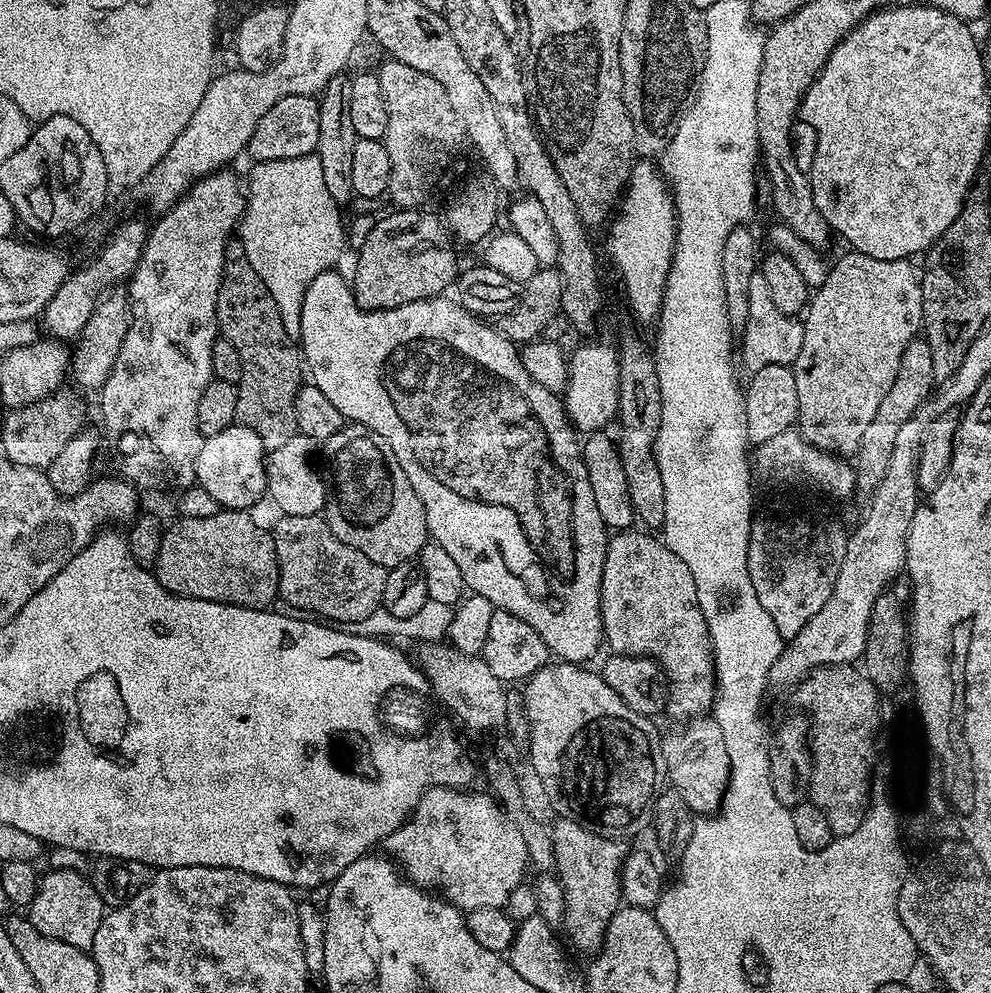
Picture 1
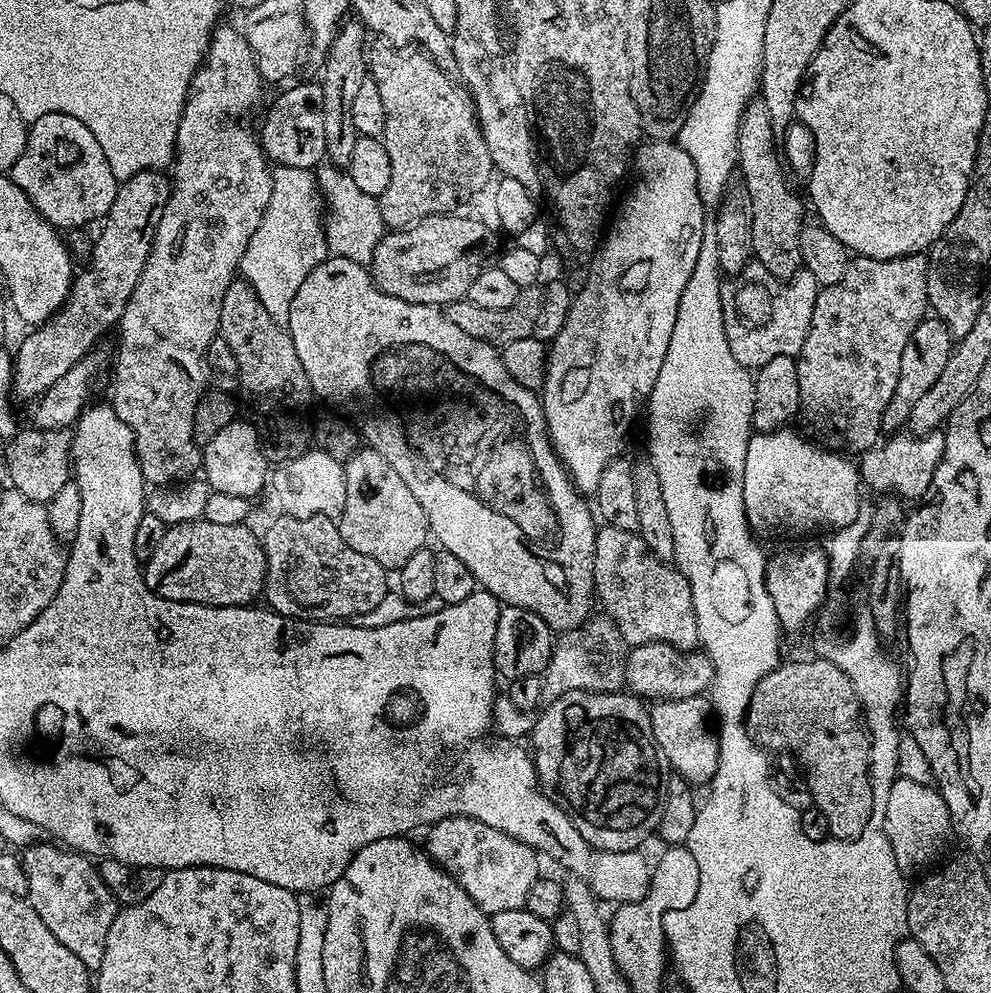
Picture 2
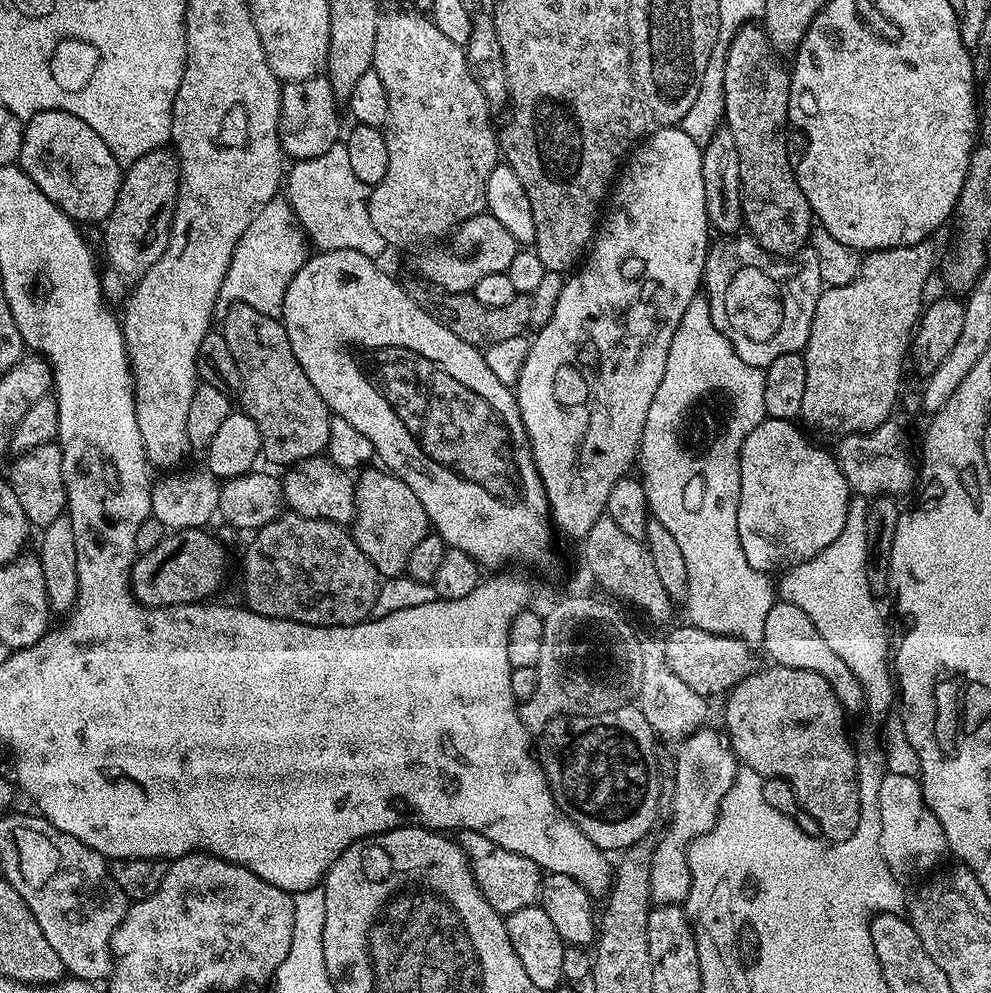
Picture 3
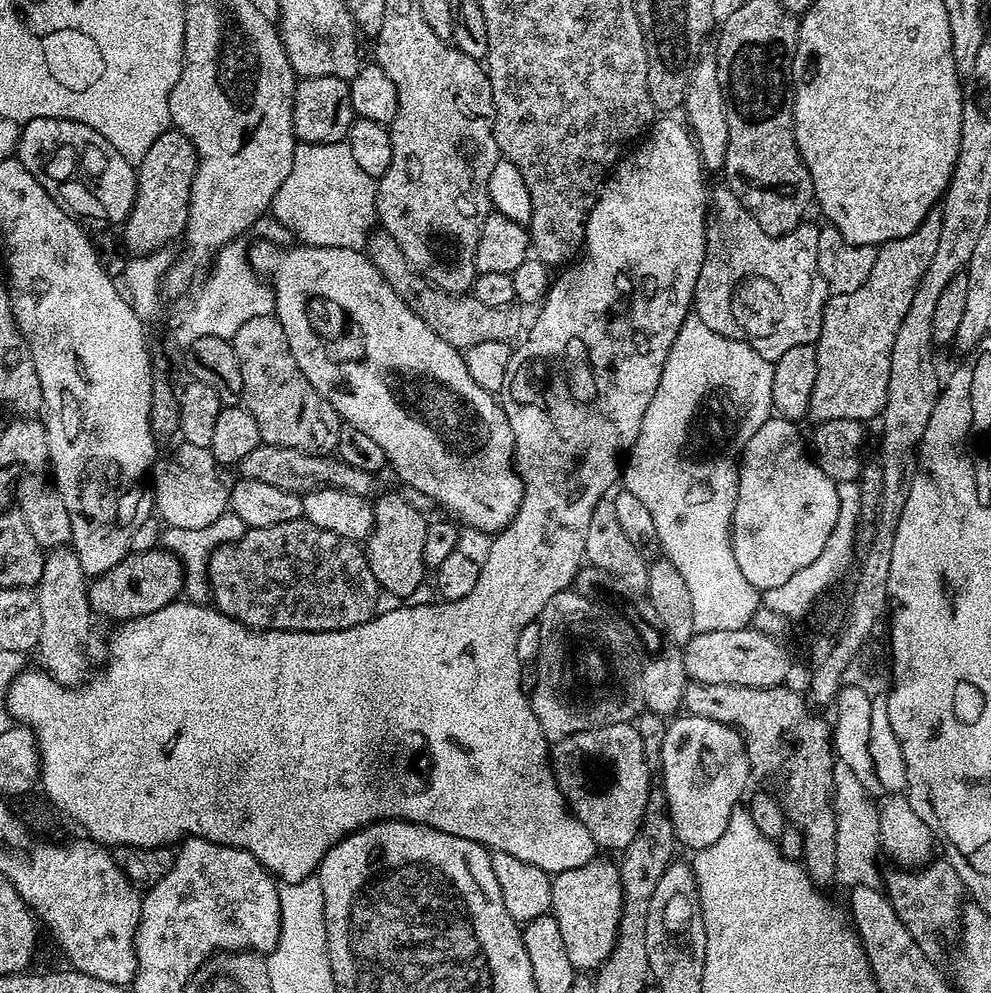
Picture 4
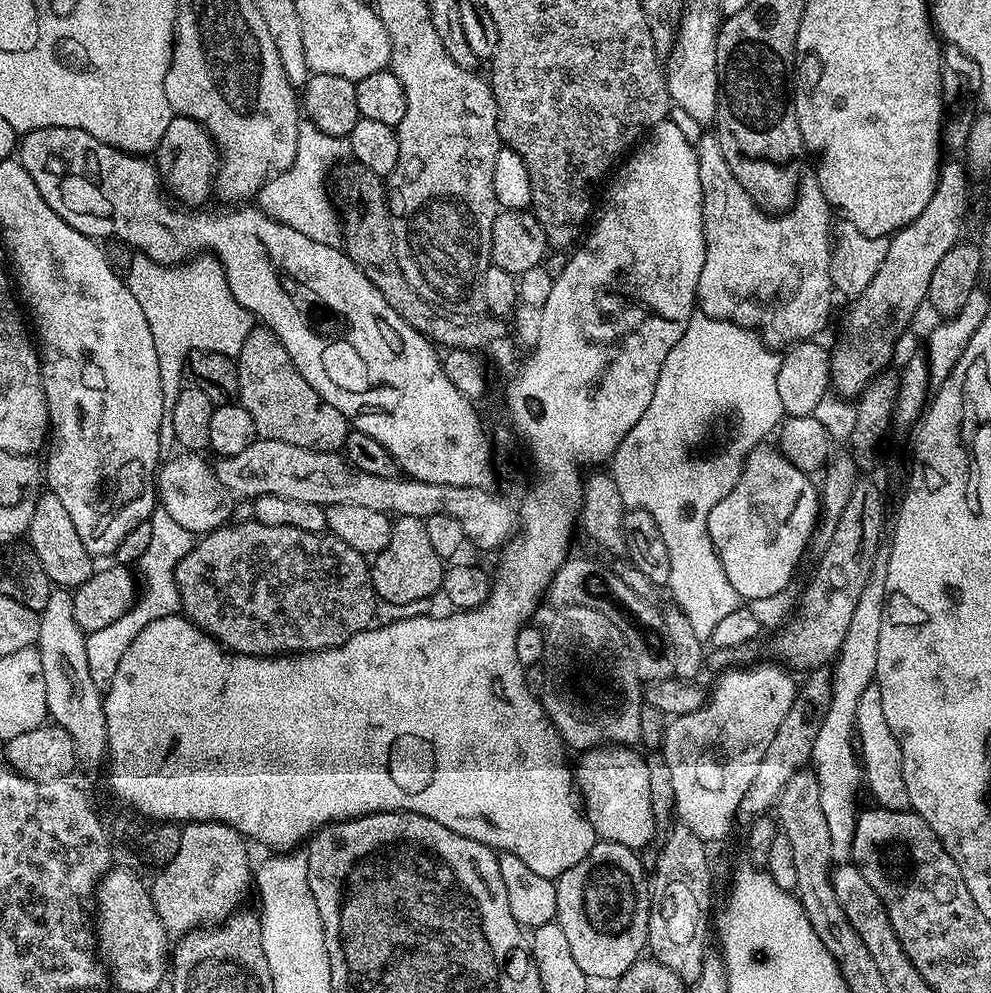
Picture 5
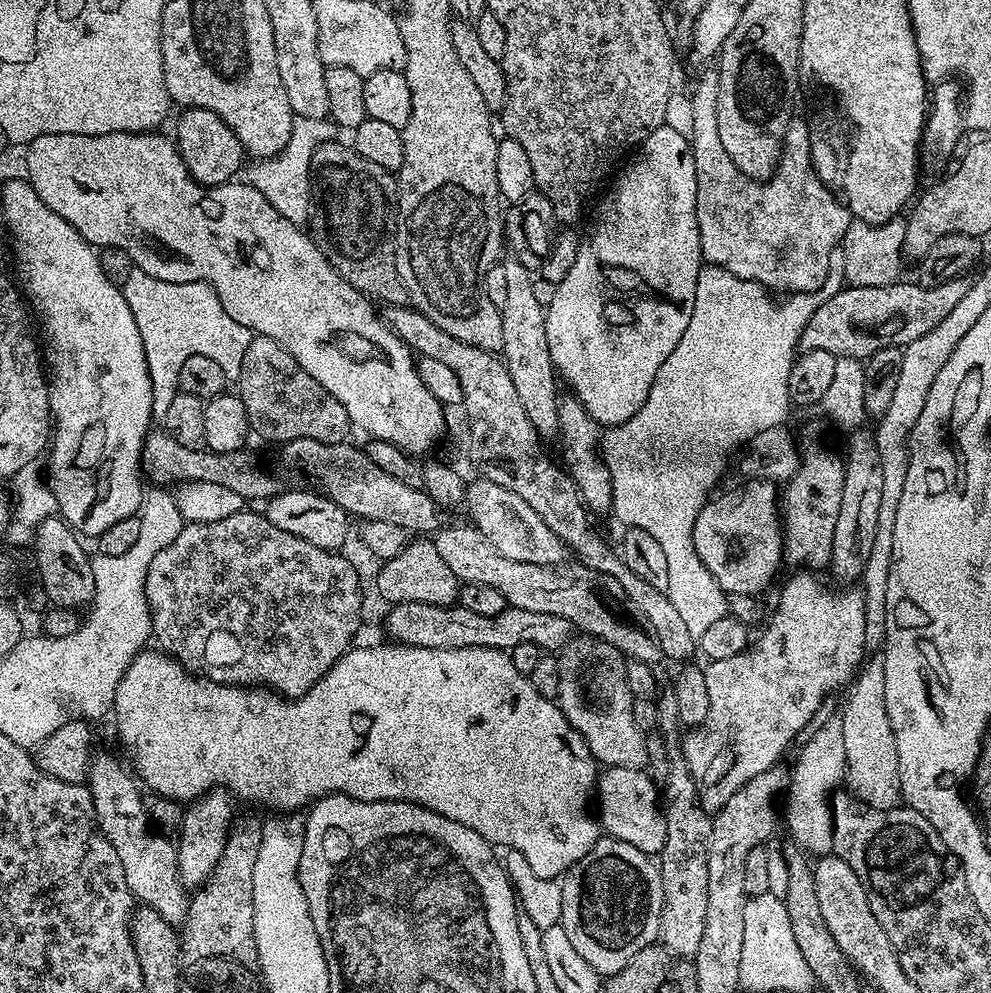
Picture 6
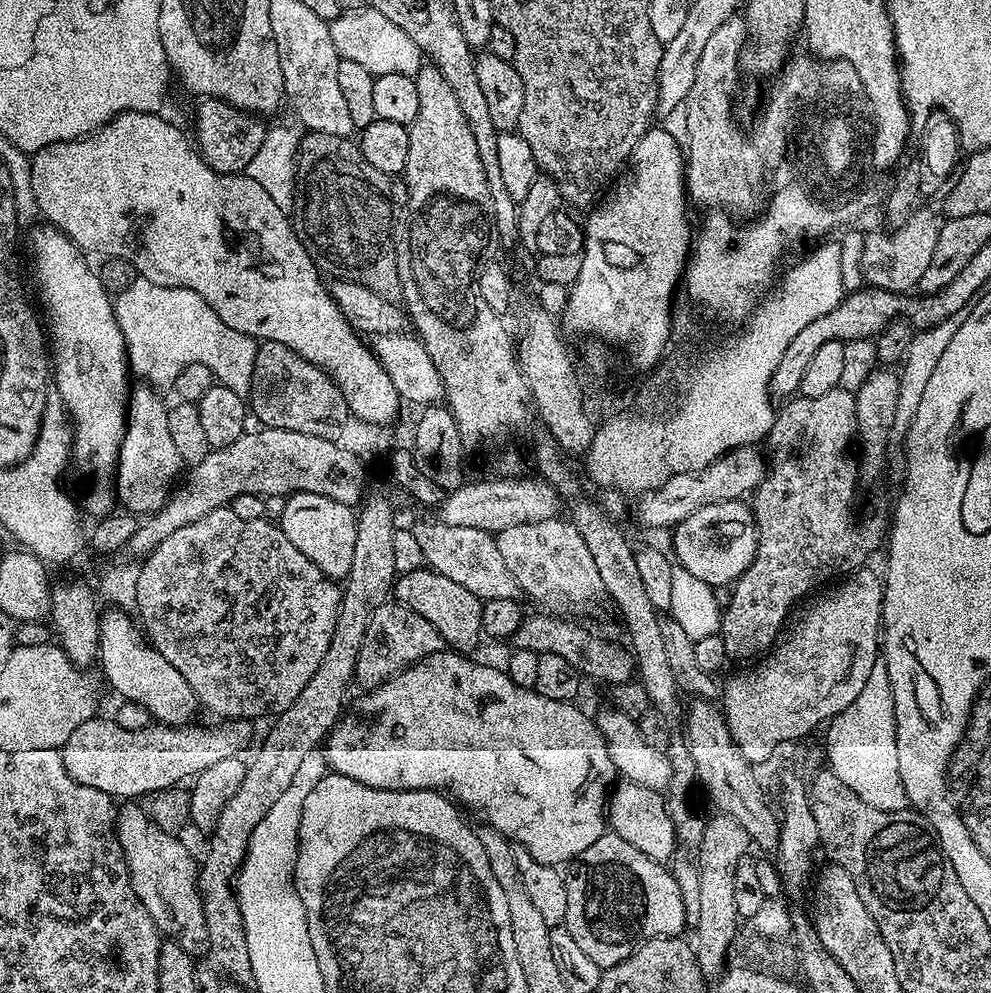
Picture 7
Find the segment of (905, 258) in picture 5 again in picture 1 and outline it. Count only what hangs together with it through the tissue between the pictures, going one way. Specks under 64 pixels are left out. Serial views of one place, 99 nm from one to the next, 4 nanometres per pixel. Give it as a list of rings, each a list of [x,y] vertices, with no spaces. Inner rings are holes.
[[[851,250],[845,253],[837,264],[829,267],[828,277],[821,288],[811,293],[802,316],[802,350],[798,350],[798,358],[791,370],[794,387],[798,390],[796,424],[804,441],[832,456],[852,458],[862,446],[864,431],[870,427],[874,414],[878,414],[882,398],[898,375],[906,346],[921,335],[924,319],[920,276],[908,260],[870,258]]]

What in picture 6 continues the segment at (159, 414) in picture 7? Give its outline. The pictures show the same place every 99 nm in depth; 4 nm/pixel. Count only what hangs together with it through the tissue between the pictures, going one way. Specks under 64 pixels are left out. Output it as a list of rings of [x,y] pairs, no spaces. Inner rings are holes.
[[[163,430],[149,431],[148,439],[144,442],[142,464],[147,475],[149,472],[156,479],[157,485],[172,486],[177,482],[190,480],[218,482],[218,486],[226,486],[229,490],[234,490],[234,494],[241,496],[245,502],[252,502],[252,500],[267,501],[282,488],[282,484],[279,484],[266,469],[259,468],[256,465],[255,458],[248,453],[248,450],[239,452],[201,450],[195,452],[186,446],[178,446],[178,442],[174,442],[174,438],[170,438],[168,433]]]

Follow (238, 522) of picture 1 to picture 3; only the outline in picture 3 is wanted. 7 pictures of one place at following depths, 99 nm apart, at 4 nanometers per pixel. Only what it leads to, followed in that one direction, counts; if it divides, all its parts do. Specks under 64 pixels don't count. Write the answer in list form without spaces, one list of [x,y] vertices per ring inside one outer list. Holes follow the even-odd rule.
[[[182,528],[172,530],[165,535],[154,550],[142,552],[132,562],[132,594],[139,604],[151,608],[165,608],[171,604],[199,604],[207,601],[220,588],[224,580],[224,571],[228,568],[228,556],[224,548],[204,528]]]

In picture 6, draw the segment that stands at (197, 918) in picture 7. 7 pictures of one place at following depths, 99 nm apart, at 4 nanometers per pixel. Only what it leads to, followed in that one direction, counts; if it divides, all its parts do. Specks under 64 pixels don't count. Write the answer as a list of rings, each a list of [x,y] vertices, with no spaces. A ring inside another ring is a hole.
[[[100,751],[93,755],[88,764],[86,783],[94,802],[100,832],[110,842],[110,846],[118,850],[118,859],[122,861],[122,870],[126,874],[124,884],[132,891],[133,897],[141,905],[158,910],[158,914],[162,914],[162,918],[166,918],[166,922],[173,926],[183,925],[188,917],[190,896],[178,876],[176,844],[168,841],[171,839],[167,835],[154,831],[144,807],[141,785],[125,765],[124,768],[110,753]]]

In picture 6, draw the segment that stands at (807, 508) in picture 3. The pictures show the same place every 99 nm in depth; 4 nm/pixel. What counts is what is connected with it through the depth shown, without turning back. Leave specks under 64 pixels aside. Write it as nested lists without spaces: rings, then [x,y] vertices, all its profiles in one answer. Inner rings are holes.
[[[749,480],[741,483],[741,488],[732,488],[729,492],[724,492],[720,497],[709,499],[704,505],[704,509],[698,514],[698,518],[694,522],[694,550],[698,550],[698,558],[702,560],[702,566],[706,566],[706,570],[710,570],[710,574],[714,574],[714,578],[718,582],[718,586],[728,596],[732,595],[748,595],[755,597],[758,592],[762,591],[768,583],[776,576],[780,564],[784,560],[784,529],[782,527],[782,508],[778,503],[778,488],[771,480]]]

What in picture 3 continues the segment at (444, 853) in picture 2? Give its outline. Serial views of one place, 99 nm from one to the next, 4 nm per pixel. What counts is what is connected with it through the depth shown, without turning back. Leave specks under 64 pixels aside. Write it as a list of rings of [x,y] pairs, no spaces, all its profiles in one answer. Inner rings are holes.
[[[460,832],[458,843],[468,855],[468,865],[472,868],[474,878],[490,906],[501,916],[509,916],[514,910],[522,910],[526,906],[536,904],[540,895],[542,870],[530,858],[522,854],[514,854],[514,850],[502,850],[486,834],[477,832]]]

